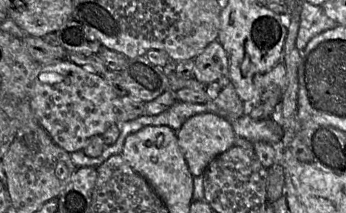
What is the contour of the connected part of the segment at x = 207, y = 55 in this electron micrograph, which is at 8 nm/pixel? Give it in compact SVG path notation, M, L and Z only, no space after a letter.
M216 40L210 43L196 58L194 79L211 86L223 88L231 83L229 75L229 59Z

